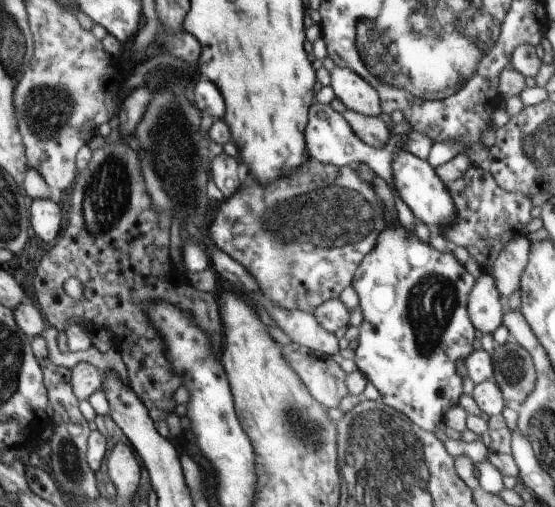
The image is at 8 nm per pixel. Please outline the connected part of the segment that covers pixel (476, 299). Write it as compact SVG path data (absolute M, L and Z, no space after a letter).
M483 273L475 280L467 311L473 327L483 334L492 334L502 324L504 309L493 276Z

